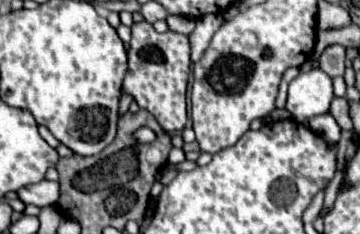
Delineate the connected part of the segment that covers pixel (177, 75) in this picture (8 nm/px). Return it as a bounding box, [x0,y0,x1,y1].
[123,22,191,132]

